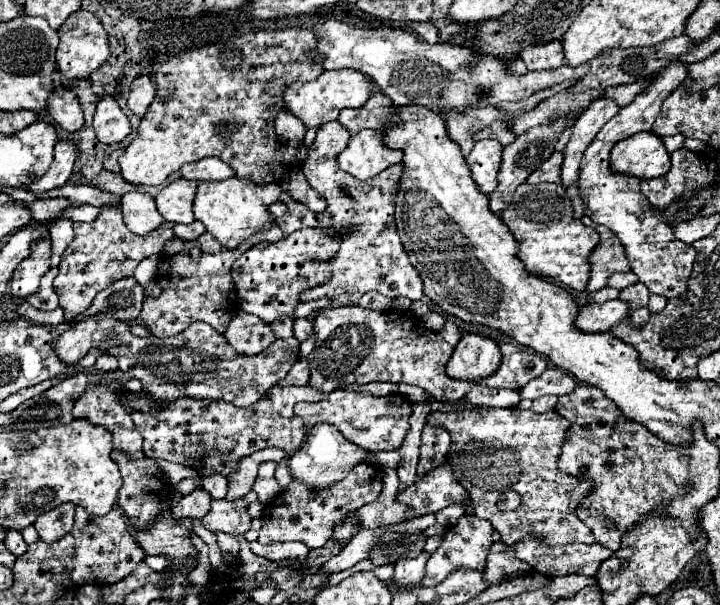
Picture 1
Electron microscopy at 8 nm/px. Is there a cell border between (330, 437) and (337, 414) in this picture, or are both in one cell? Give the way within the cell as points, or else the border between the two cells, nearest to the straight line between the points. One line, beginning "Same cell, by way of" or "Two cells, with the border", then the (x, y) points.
Two cells, with the border (308, 430), (312, 426), (319, 425), (319, 423), (327, 422), (335, 426), (346, 440), (367, 451)

